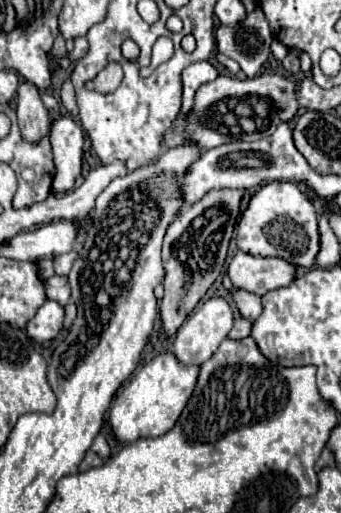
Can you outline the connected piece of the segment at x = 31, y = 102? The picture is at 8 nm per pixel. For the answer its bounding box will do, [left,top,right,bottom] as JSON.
[17,82,49,142]

